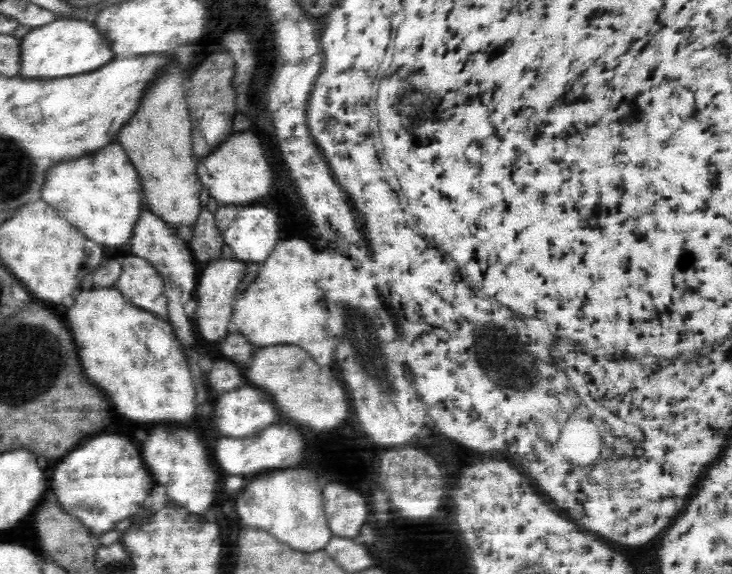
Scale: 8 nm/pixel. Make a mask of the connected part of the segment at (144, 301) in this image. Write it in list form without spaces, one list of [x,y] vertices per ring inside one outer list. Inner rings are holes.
[[[126,253],[126,258],[120,258],[121,275],[118,277],[115,287],[132,302],[134,306],[152,312],[156,316],[166,318],[168,316],[167,298],[165,297],[165,286],[158,271],[146,259]]]

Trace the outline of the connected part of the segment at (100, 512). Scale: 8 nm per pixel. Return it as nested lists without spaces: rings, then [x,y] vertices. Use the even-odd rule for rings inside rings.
[[[100,434],[86,440],[80,448],[72,450],[56,464],[52,474],[52,490],[64,512],[80,519],[97,538],[113,530],[117,522],[142,510],[144,500],[156,484],[146,468],[140,450],[128,438]]]

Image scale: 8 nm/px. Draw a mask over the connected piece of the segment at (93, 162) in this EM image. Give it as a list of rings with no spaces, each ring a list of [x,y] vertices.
[[[118,142],[76,160],[55,164],[46,174],[39,197],[62,212],[62,216],[66,214],[66,220],[70,220],[70,224],[74,224],[74,228],[78,228],[88,240],[120,250],[125,250],[132,238],[144,204],[141,177]]]

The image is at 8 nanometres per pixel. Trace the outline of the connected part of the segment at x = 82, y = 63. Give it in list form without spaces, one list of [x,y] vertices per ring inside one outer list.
[[[57,17],[56,20],[38,28],[30,29],[21,41],[22,78],[62,78],[94,72],[102,64],[112,60],[112,50],[105,35],[100,36],[91,20]]]

